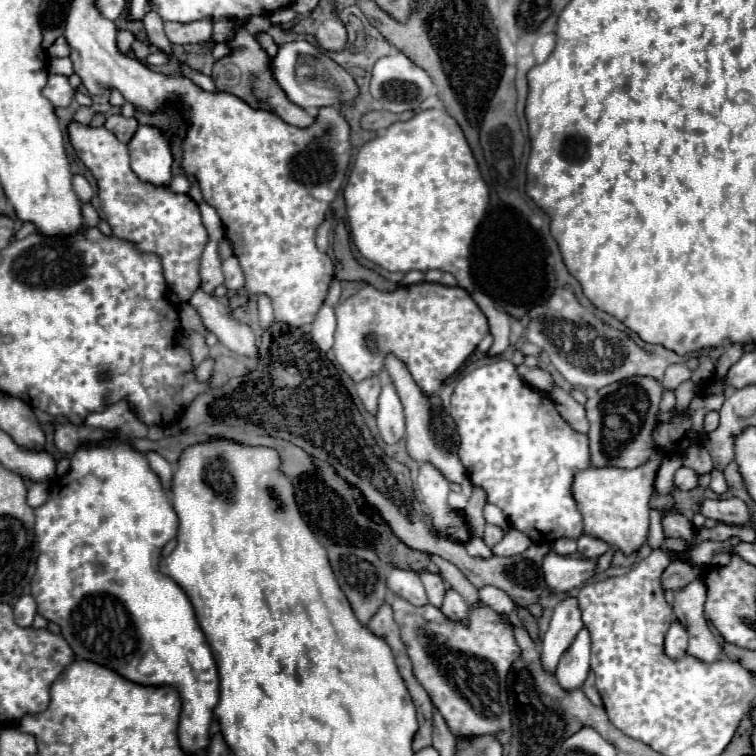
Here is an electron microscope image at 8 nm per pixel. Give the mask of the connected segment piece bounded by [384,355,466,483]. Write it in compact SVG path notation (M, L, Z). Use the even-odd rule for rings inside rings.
M386 355L384 369L386 369L390 381L396 385L398 395L400 395L402 405L404 405L404 413L406 413L406 439L404 441L406 441L408 455L416 461L432 463L452 483L460 483L460 479L466 479L466 469L464 469L464 465L462 465L462 461L458 459L458 453L456 453L458 447L460 447L458 431L456 431L452 417L444 411L442 399L438 395L426 395L414 383L410 371L406 369L406 365L396 355ZM446 435L450 435L450 437L446 437Z

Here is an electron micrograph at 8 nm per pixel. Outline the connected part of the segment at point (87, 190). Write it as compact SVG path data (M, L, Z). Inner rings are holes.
M74 175L74 177L72 177L72 185L74 185L74 193L76 193L76 197L78 197L80 201L86 203L86 201L92 199L94 191L92 191L90 183L88 183L82 175Z

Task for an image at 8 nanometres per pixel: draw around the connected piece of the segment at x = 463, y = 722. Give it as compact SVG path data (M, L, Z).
M390 597L390 605L394 609L394 621L400 627L402 643L406 645L406 651L414 665L414 675L430 695L432 703L438 707L442 717L446 719L448 727L456 735L486 735L486 733L498 733L498 739L502 745L508 745L510 739L510 709L508 709L508 691L506 691L506 677L508 671L520 655L520 647L514 639L514 625L508 621L504 613L494 611L492 607L486 607L484 603L478 603L478 607L470 607L468 623L458 623L442 617L442 611L434 605L422 605L414 607L412 603L406 603L400 597Z

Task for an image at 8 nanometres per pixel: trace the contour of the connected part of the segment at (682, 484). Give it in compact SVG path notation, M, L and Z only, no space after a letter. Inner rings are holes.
M680 467L676 471L676 475L674 475L674 487L678 487L680 491L690 491L696 485L698 485L698 477L696 477L696 473L692 469Z

